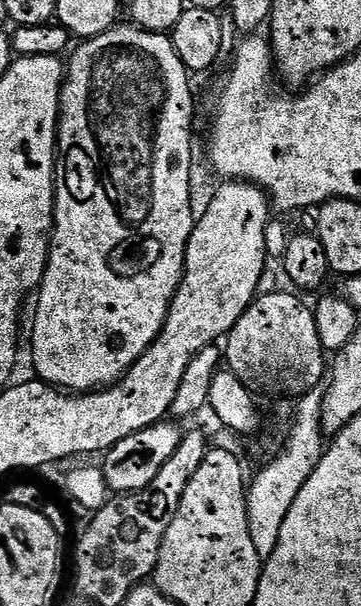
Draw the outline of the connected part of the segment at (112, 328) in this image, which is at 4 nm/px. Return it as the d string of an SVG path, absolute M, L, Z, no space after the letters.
M117 26L111 28L109 32L91 36L89 40L83 41L79 45L81 48L76 53L74 53L75 51L71 53L71 56L73 55L72 61L70 59L67 61L64 89L60 91L60 125L56 128L56 150L58 153L56 158L56 209L54 210L54 218L52 219L48 265L40 283L38 295L35 297L35 300L37 300L36 317L32 320L32 364L36 367L35 375L43 380L45 384L53 385L61 390L67 390L73 394L94 392L108 387L109 384L116 383L120 377L127 374L131 364L138 362L138 358L142 358L142 354L146 354L146 350L158 338L158 334L168 317L168 307L172 304L172 299L178 290L180 280L184 277L184 255L188 249L188 239L192 233L194 223L194 212L192 216L192 115L196 112L196 104L192 101L192 84L188 81L190 73L185 68L182 58L178 58L171 39L165 33L147 32L145 28L135 26L127 27Z

